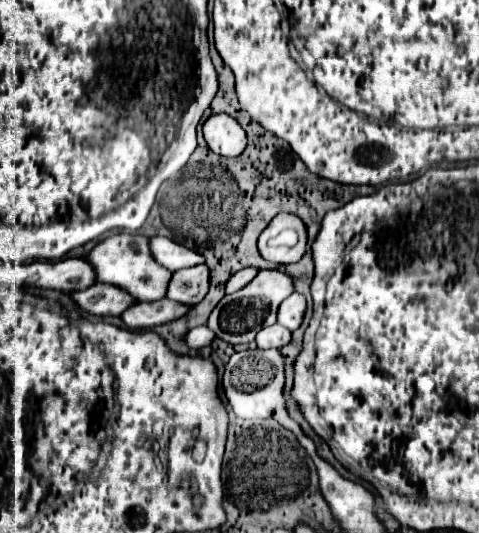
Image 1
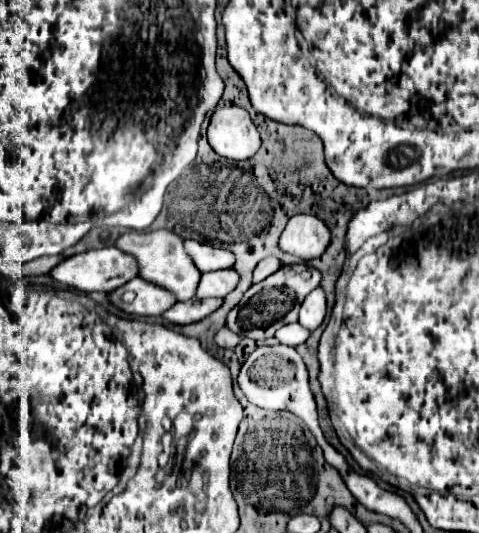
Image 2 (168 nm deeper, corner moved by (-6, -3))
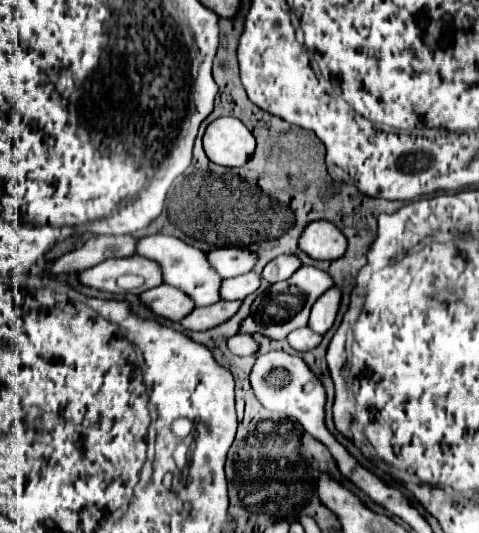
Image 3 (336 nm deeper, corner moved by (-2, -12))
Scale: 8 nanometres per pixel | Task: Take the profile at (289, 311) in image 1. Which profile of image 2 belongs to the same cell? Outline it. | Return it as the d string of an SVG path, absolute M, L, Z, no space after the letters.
M318 287L316 291L312 291L304 303L302 303L302 309L300 309L300 323L308 329L316 329L322 325L326 317L326 295L324 295L324 289Z

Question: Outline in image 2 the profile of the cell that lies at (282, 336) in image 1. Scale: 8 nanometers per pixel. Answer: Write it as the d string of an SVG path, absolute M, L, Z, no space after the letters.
M290 323L290 325L284 325L278 333L276 333L276 339L280 341L280 343L284 343L284 345L292 345L292 347L296 347L296 345L300 345L300 343L304 343L308 337L310 337L310 329L306 329L306 327L302 327L300 323Z

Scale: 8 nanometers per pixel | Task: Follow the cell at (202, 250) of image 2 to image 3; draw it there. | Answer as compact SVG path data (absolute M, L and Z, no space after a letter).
M218 248L208 252L206 256L212 268L216 268L216 272L222 278L234 278L240 274L246 274L252 270L256 262L256 254L246 252L242 248Z

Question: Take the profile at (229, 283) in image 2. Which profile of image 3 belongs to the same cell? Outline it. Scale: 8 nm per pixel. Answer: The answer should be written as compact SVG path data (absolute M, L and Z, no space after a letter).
M254 272L222 280L220 286L220 298L222 300L244 300L248 294L252 294L260 286L260 278Z

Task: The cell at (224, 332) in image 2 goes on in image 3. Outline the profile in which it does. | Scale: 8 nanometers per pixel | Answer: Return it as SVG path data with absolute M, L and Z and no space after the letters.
M234 334L228 338L228 350L236 356L248 356L248 354L258 350L258 344L248 334Z

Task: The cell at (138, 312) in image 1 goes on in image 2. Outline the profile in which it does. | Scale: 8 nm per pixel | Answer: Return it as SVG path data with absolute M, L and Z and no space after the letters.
M190 299L190 301L176 303L176 307L168 309L162 317L176 325L188 325L212 315L222 303L224 299Z

